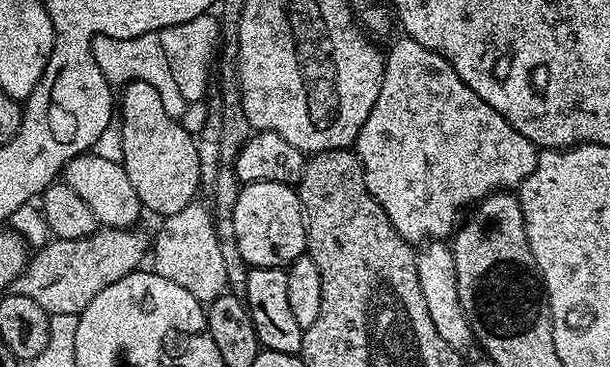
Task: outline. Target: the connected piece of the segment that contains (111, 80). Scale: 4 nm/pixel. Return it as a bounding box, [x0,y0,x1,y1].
[93,34,186,120]

